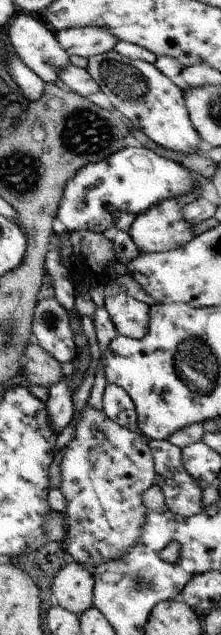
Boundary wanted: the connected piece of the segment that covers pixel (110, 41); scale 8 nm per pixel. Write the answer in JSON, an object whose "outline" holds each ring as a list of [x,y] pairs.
{"outline":[[[99,26],[77,27],[57,32],[59,44],[70,53],[81,58],[91,58],[109,51],[115,51],[119,38],[107,28]]]}

